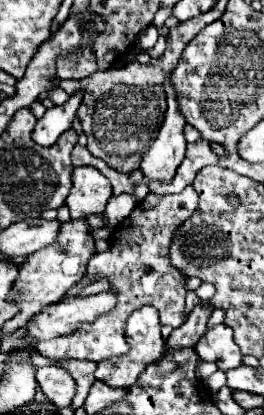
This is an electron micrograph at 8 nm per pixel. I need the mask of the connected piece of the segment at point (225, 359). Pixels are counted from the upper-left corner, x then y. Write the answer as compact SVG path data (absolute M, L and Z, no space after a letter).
M226 324L208 328L194 348L202 360L214 362L218 370L226 372L242 364L242 352L232 338L232 328L228 328Z

